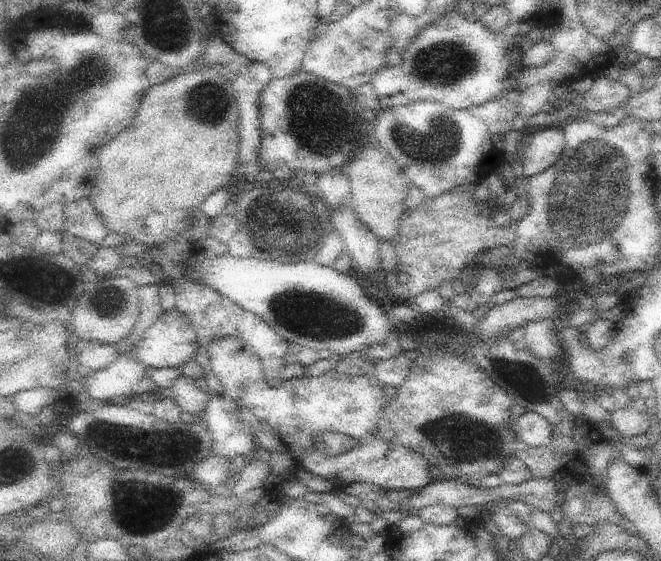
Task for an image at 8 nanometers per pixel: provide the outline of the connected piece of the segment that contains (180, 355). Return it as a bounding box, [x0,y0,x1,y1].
[137,307,199,369]

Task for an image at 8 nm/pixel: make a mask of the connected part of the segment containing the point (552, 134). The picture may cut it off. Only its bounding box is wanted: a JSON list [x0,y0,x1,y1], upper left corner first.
[518,126,565,179]

